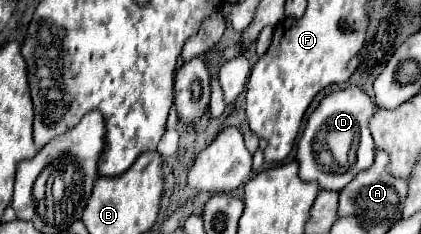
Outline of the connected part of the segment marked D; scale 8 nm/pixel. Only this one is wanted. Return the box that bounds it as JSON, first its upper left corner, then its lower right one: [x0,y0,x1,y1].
[298,87,376,189]

